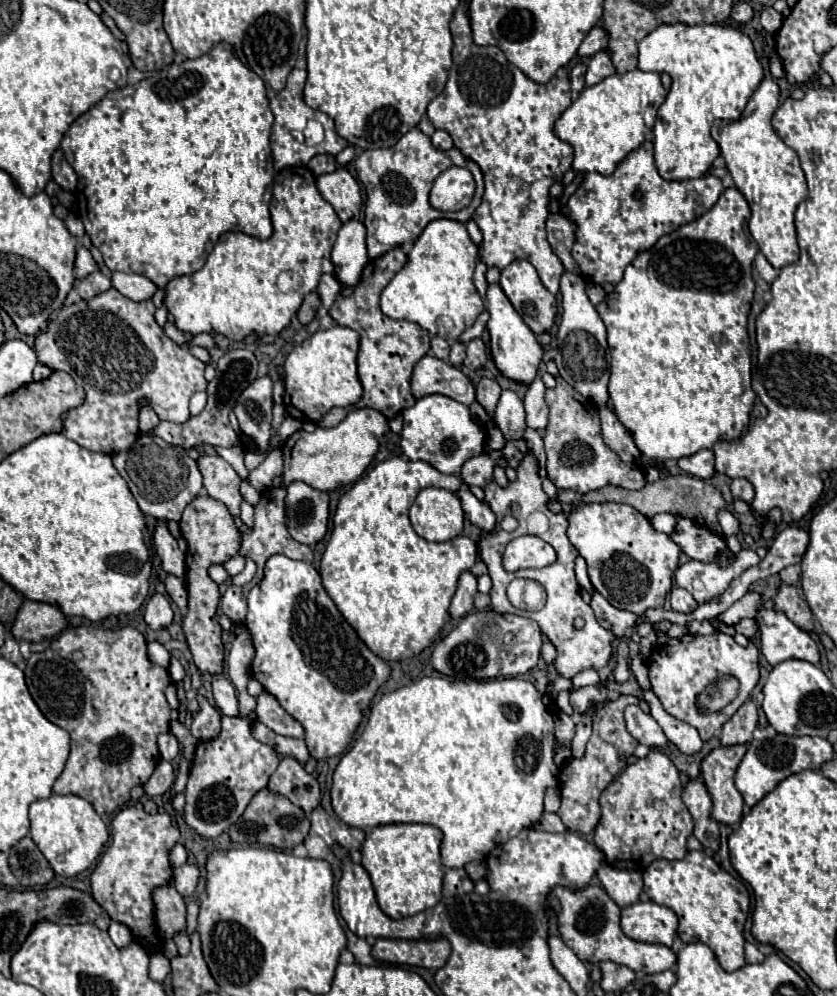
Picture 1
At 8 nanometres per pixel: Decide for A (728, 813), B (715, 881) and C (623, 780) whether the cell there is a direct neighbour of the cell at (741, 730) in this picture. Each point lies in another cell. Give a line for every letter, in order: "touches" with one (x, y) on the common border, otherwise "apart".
A: touches (734, 744)
B: apart
C: apart

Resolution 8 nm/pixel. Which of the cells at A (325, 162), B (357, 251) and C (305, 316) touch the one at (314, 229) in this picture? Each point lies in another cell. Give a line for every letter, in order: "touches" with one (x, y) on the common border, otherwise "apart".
A: touches (312, 170)
B: touches (332, 248)
C: touches (302, 301)

